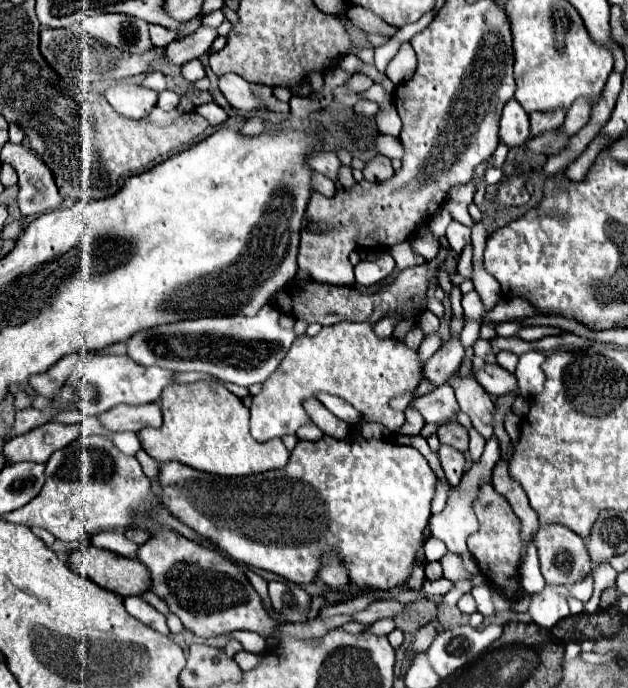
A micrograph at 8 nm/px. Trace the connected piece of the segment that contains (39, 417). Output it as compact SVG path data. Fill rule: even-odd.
M35 408L21 410L21 412L17 412L17 416L15 416L15 424L13 424L13 428L11 428L9 436L5 438L5 442L7 442L7 440L11 440L11 438L15 438L15 436L19 436L19 434L27 434L27 432L31 432L33 428L37 428L37 426L41 426L41 424L49 422L49 420L51 420L49 416L45 416L45 414L37 412Z

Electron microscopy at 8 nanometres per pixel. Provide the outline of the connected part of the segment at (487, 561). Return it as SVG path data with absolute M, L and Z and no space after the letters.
M491 484L481 486L473 502L473 512L479 520L479 530L467 538L469 552L475 556L481 574L493 582L495 590L503 592L507 598L519 598L521 590L517 582L517 566L519 566L519 554L523 548L523 542L519 536L519 530L521 530L519 518L513 514L509 502L505 502L505 498L501 498Z

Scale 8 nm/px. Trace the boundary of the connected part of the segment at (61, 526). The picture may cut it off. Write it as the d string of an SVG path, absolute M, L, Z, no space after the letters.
M81 436L67 448L61 448L51 454L51 458L45 464L45 484L41 492L29 502L29 506L23 506L21 510L15 510L13 514L1 516L7 522L17 522L23 526L39 526L49 530L57 540L75 542L83 540L87 536L93 536L101 530L115 530L115 528L127 528L135 522L137 516L147 514L153 500L153 482L143 474L137 458L123 454L109 438L105 436Z

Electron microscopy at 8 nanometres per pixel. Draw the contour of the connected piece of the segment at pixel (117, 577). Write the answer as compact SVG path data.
M89 546L89 548L81 548L81 550L71 550L67 562L69 562L69 568L75 570L77 574L93 580L97 586L111 590L123 598L125 596L139 596L145 590L149 590L149 572L145 572L145 568L141 566L139 560L129 560L129 558L113 554L109 550Z

